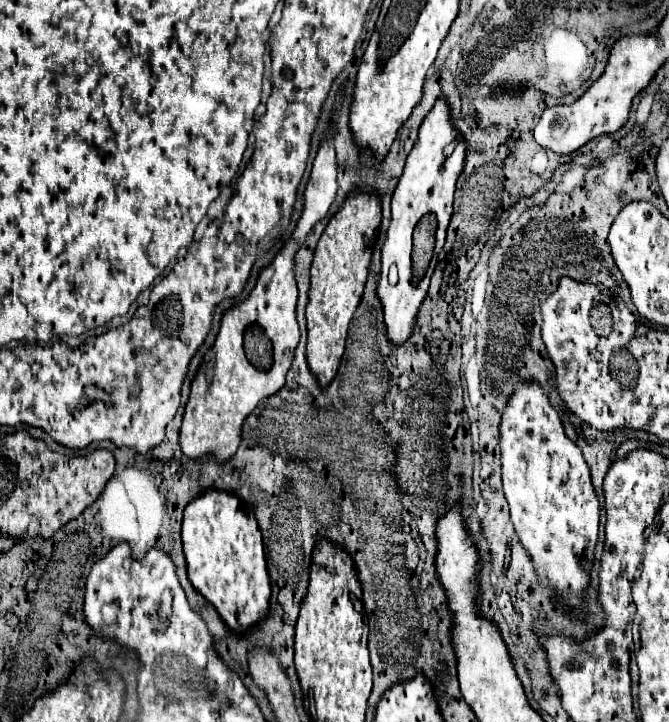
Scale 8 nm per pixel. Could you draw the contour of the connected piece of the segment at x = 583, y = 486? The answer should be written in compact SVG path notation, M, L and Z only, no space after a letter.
M532 378L516 382L514 394L508 396L500 420L500 460L510 518L536 564L540 582L554 588L562 604L576 612L584 610L582 592L588 586L588 568L598 540L600 506L582 450L564 434L548 394Z

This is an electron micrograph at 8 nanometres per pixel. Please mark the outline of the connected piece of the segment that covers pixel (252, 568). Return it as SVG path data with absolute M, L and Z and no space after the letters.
M202 490L184 510L182 544L188 562L188 578L194 588L212 602L234 632L246 632L268 612L270 580L264 540L252 510L240 510L244 502L226 490Z

